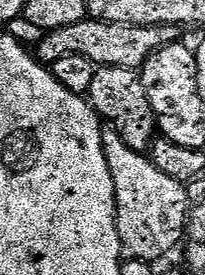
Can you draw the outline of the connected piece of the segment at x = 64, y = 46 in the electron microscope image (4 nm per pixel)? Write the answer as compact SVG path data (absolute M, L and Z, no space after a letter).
M86 17L79 25L67 25L64 29L46 31L35 45L38 63L52 65L59 57L87 57L98 67L118 67L140 72L141 66L159 49L178 42L183 31L179 27L167 25L131 25L130 23L108 23L102 19Z

